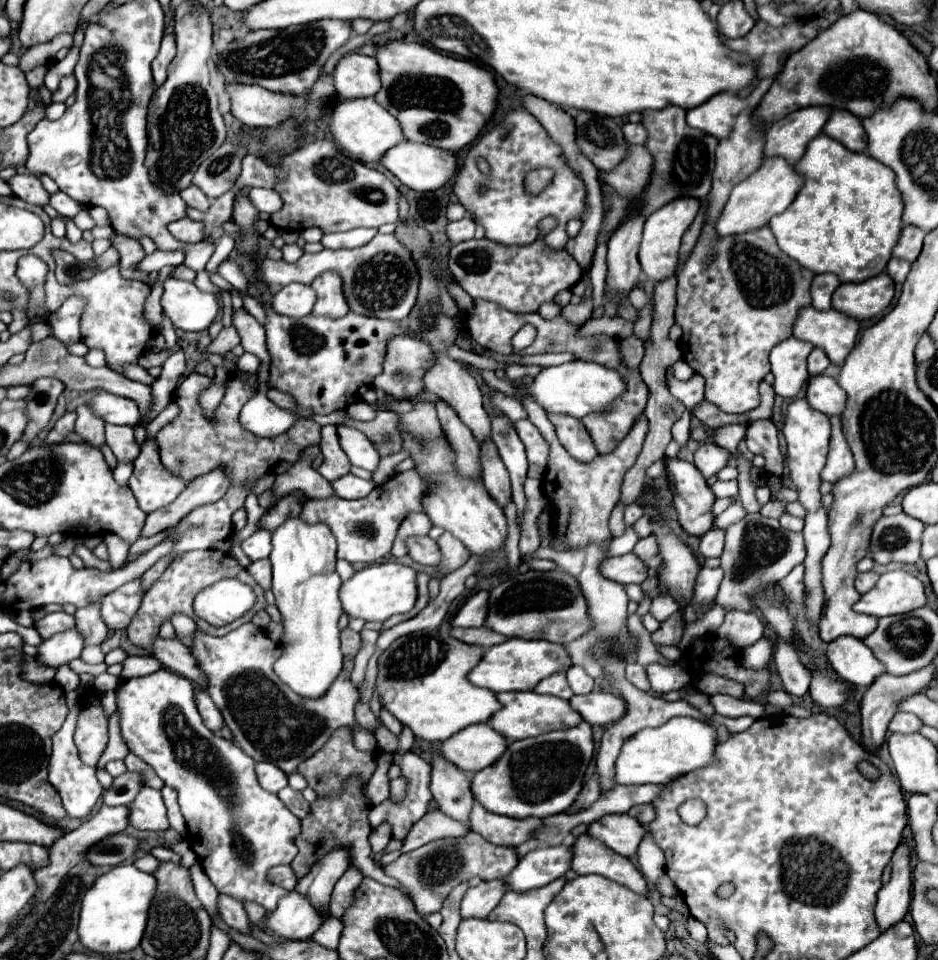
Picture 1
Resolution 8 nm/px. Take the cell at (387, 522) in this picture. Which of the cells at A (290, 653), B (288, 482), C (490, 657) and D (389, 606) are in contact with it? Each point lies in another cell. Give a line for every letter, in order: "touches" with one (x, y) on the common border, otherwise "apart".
A: touches (328, 527)
B: touches (321, 497)
C: apart
D: touches (371, 563)

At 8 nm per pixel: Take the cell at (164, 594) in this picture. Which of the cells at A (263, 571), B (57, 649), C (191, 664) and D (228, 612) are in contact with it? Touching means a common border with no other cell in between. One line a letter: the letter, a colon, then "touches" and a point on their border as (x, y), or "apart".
A: touches (255, 580)
B: apart
C: touches (152, 643)
D: touches (215, 583)

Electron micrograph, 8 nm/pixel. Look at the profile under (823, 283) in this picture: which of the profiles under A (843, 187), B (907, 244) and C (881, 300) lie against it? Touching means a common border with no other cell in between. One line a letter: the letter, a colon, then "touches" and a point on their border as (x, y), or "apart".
A: touches (832, 273)
B: apart
C: touches (832, 294)

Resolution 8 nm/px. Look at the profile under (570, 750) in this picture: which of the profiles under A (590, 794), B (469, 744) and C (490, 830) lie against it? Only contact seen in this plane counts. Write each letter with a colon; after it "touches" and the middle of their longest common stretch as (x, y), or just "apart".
A: touches (576, 797)
B: touches (493, 763)
C: touches (505, 815)

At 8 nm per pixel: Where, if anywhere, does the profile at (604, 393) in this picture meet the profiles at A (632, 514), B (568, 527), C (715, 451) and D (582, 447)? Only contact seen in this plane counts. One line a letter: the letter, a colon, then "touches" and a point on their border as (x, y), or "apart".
A: apart
B: touches (535, 400)
C: apart
D: touches (564, 413)

